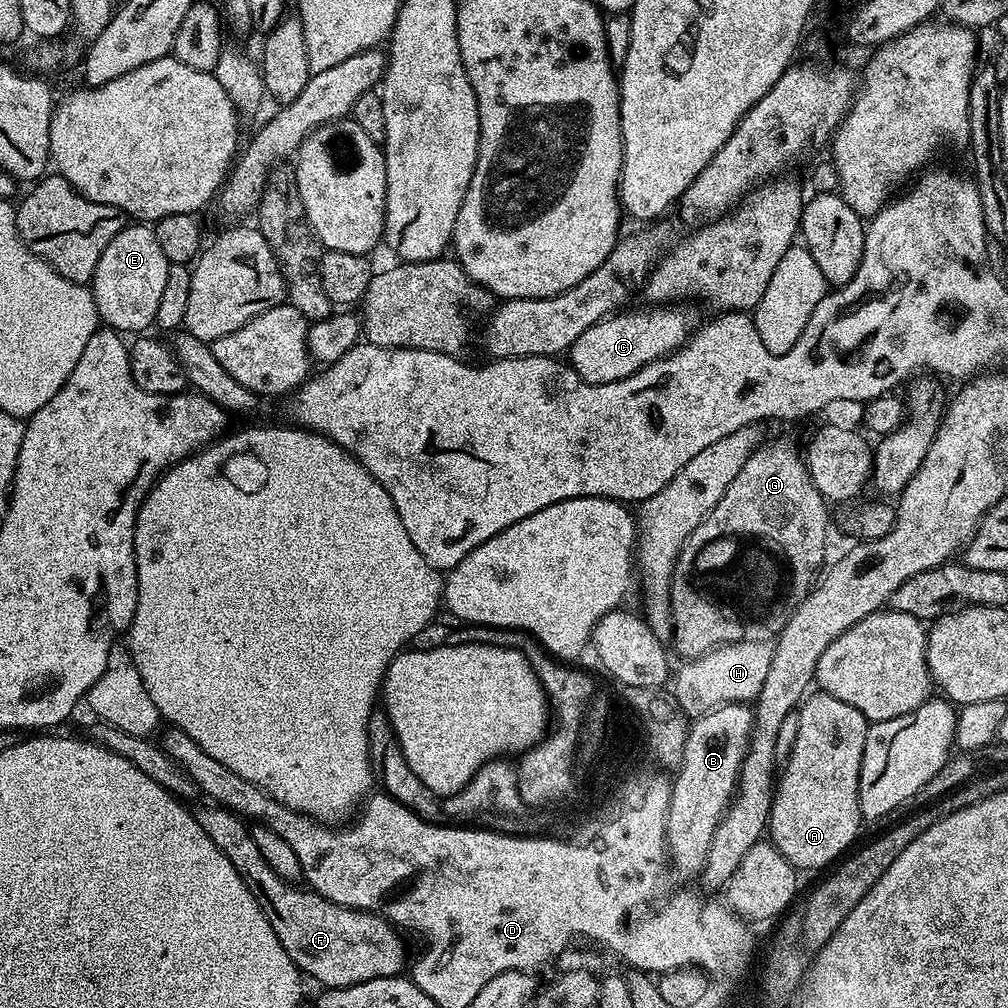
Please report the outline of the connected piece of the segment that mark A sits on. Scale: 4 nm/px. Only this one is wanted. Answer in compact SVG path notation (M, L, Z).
M817 693L799 707L794 746L777 779L767 827L770 842L801 871L835 863L862 825L857 786L869 721L841 699Z

